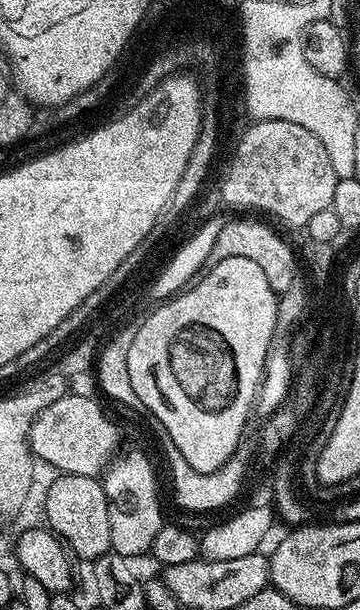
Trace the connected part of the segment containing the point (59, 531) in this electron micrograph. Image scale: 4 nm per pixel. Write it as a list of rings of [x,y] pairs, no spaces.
[[[61,473],[47,492],[46,519],[48,528],[61,538],[74,558],[92,563],[110,552],[111,519],[107,515],[105,487],[98,478]]]

